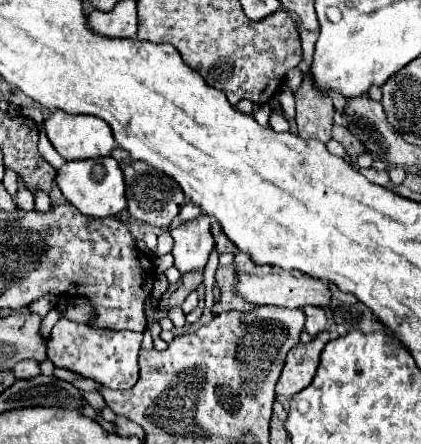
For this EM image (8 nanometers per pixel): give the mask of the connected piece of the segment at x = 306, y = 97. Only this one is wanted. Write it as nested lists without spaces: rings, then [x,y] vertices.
[[[307,71],[299,91],[295,93],[295,101],[297,101],[295,121],[299,127],[299,137],[319,139],[323,143],[331,141],[335,107],[331,103],[331,97],[321,97],[321,93],[313,89]]]

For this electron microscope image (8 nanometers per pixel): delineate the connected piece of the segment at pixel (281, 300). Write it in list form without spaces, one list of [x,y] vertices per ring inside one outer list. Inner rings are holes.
[[[237,253],[233,259],[235,265],[235,295],[245,299],[247,303],[253,305],[279,305],[279,307],[287,307],[287,309],[295,309],[295,307],[305,307],[305,305],[317,305],[323,307],[329,303],[329,287],[323,281],[317,281],[297,269],[285,271],[281,267],[269,267],[269,265],[253,265],[253,261],[249,261],[249,255],[245,253]]]

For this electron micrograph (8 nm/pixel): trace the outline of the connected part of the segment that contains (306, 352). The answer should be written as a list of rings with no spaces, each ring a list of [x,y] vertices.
[[[323,331],[309,345],[299,343],[287,353],[285,367],[275,385],[277,395],[293,397],[311,385],[315,377],[315,369],[319,367],[319,355],[327,341],[329,341],[329,333]]]

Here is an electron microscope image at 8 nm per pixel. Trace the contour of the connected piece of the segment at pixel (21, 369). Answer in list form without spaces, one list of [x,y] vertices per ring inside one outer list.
[[[25,359],[25,361],[21,361],[21,363],[17,363],[17,365],[13,367],[13,373],[15,373],[17,379],[29,379],[29,377],[39,375],[41,371],[39,371],[39,363],[37,363],[37,361]]]

